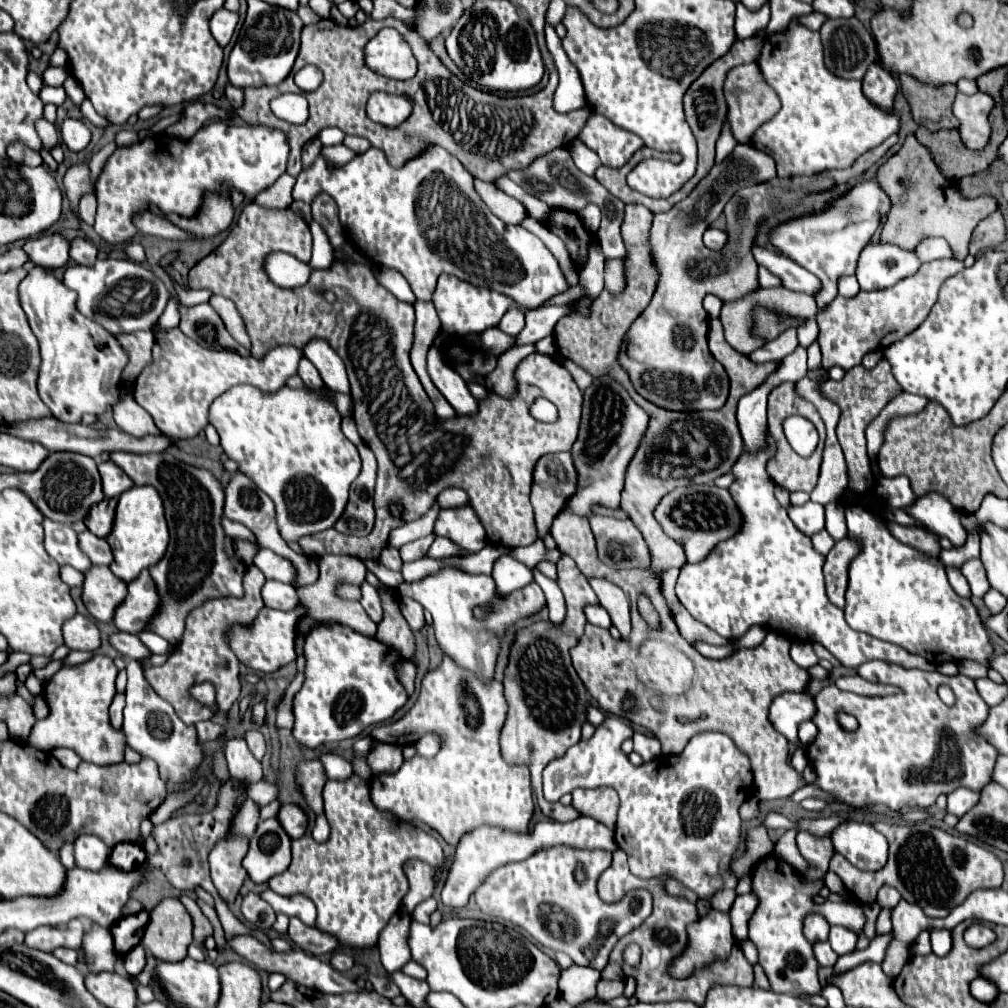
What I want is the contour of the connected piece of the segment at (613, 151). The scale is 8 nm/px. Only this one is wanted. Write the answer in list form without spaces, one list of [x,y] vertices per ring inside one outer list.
[[[594,112],[586,120],[586,126],[578,138],[600,156],[604,166],[610,168],[622,168],[634,156],[634,152],[644,146],[642,138],[618,128],[608,118]]]

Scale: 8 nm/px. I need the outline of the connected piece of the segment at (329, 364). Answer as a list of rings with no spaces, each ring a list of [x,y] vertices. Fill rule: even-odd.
[[[312,338],[304,346],[304,356],[318,368],[324,384],[342,394],[350,394],[350,384],[346,376],[346,366],[342,358],[332,350],[332,346],[322,338]]]

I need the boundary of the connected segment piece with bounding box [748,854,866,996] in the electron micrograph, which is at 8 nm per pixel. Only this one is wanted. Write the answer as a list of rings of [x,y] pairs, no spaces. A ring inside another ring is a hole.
[[[766,856],[762,862],[756,864],[752,890],[758,894],[760,904],[758,910],[750,918],[748,936],[756,944],[760,954],[760,966],[768,974],[770,988],[774,992],[784,992],[792,996],[812,996],[820,994],[822,986],[818,980],[818,962],[814,958],[812,946],[808,946],[802,934],[802,920],[808,912],[822,914],[830,924],[848,926],[850,930],[858,932],[864,928],[864,912],[858,903],[835,903],[826,901],[823,904],[814,904],[812,896],[818,894],[822,882],[802,882],[792,866],[788,866],[778,856]]]

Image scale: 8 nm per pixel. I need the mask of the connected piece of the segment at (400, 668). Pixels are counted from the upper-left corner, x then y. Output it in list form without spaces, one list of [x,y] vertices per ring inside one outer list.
[[[402,660],[398,666],[396,666],[396,672],[398,672],[398,678],[400,682],[404,684],[406,692],[412,694],[414,692],[414,678],[416,678],[416,668],[410,660]]]

